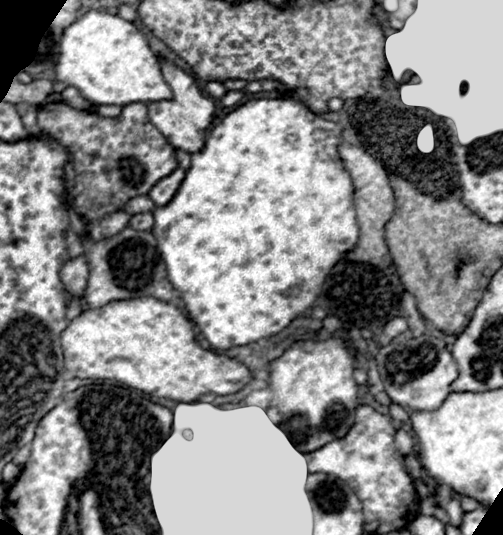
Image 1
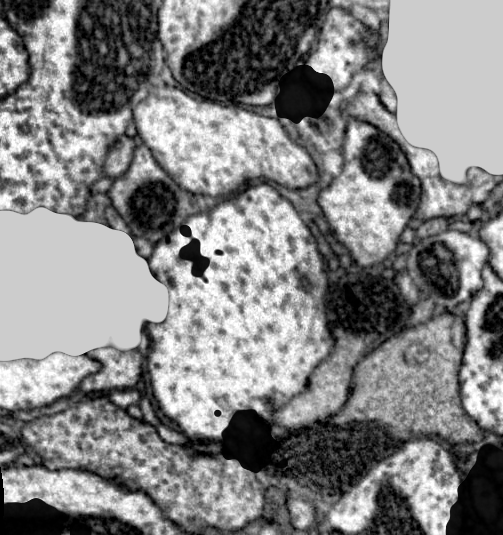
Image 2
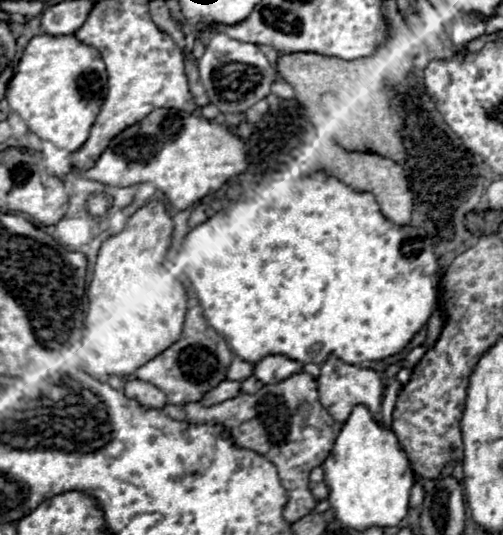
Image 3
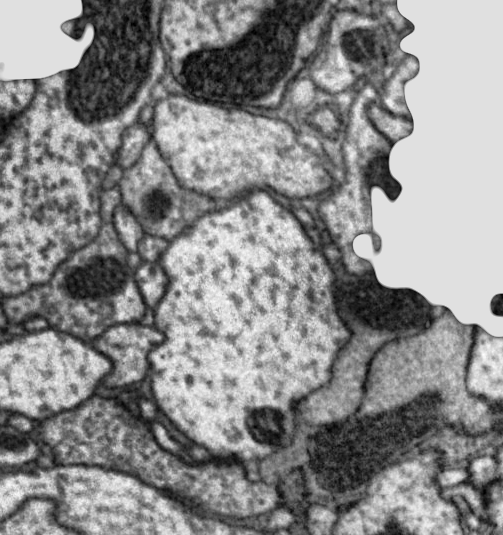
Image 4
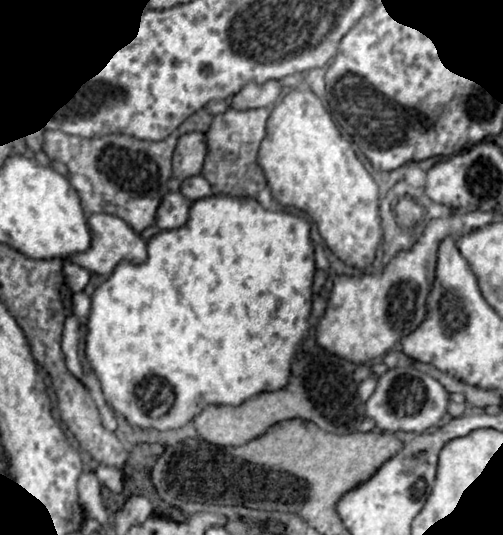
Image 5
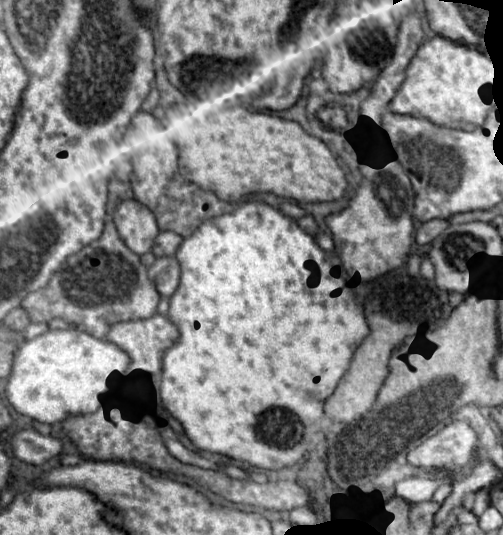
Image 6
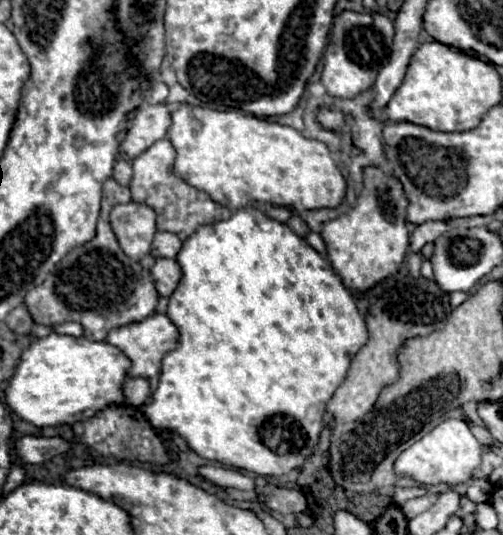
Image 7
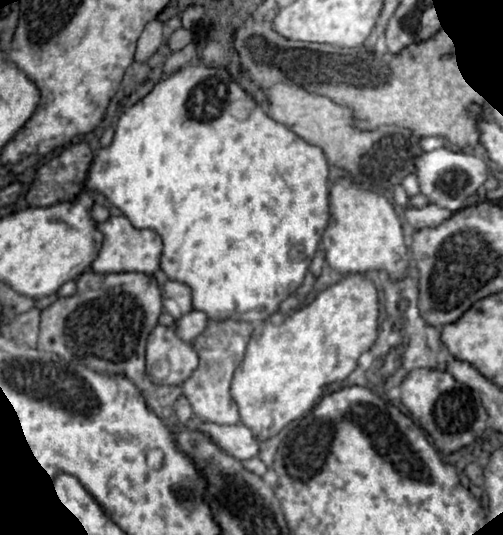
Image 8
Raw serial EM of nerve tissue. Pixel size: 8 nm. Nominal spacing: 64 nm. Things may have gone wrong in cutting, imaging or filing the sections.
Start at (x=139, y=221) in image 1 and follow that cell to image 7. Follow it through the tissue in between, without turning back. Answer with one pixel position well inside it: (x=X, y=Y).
(x=166, y=245)

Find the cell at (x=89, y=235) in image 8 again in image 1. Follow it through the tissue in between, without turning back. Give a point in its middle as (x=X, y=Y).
(x=107, y=58)

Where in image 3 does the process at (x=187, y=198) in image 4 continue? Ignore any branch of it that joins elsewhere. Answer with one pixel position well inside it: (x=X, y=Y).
(x=200, y=359)

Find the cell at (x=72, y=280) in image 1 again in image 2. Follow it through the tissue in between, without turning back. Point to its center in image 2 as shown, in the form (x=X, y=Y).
(x=117, y=163)

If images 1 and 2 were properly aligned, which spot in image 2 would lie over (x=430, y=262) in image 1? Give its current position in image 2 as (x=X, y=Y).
(x=399, y=370)

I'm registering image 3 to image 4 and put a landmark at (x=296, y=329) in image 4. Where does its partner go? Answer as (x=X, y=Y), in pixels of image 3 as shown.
(x=315, y=217)

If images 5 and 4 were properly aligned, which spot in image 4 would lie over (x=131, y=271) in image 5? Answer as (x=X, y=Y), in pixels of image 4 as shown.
(x=166, y=353)

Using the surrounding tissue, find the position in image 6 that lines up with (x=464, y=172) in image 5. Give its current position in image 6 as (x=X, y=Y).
(x=345, y=48)

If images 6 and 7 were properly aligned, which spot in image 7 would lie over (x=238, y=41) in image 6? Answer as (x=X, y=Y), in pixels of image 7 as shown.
(x=243, y=38)

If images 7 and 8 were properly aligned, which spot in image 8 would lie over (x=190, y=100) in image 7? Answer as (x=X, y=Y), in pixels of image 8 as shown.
(x=273, y=445)

